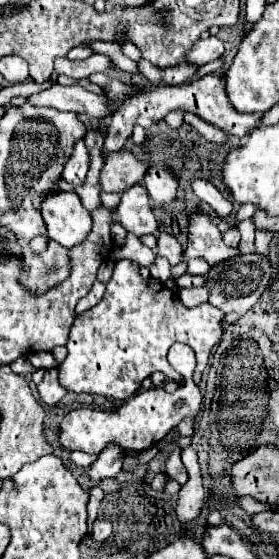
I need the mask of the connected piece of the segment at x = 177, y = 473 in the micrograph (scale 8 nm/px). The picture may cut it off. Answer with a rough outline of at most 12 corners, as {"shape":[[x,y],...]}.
{"shape":[[180,447],[170,453],[166,473],[180,485],[188,481]]}

